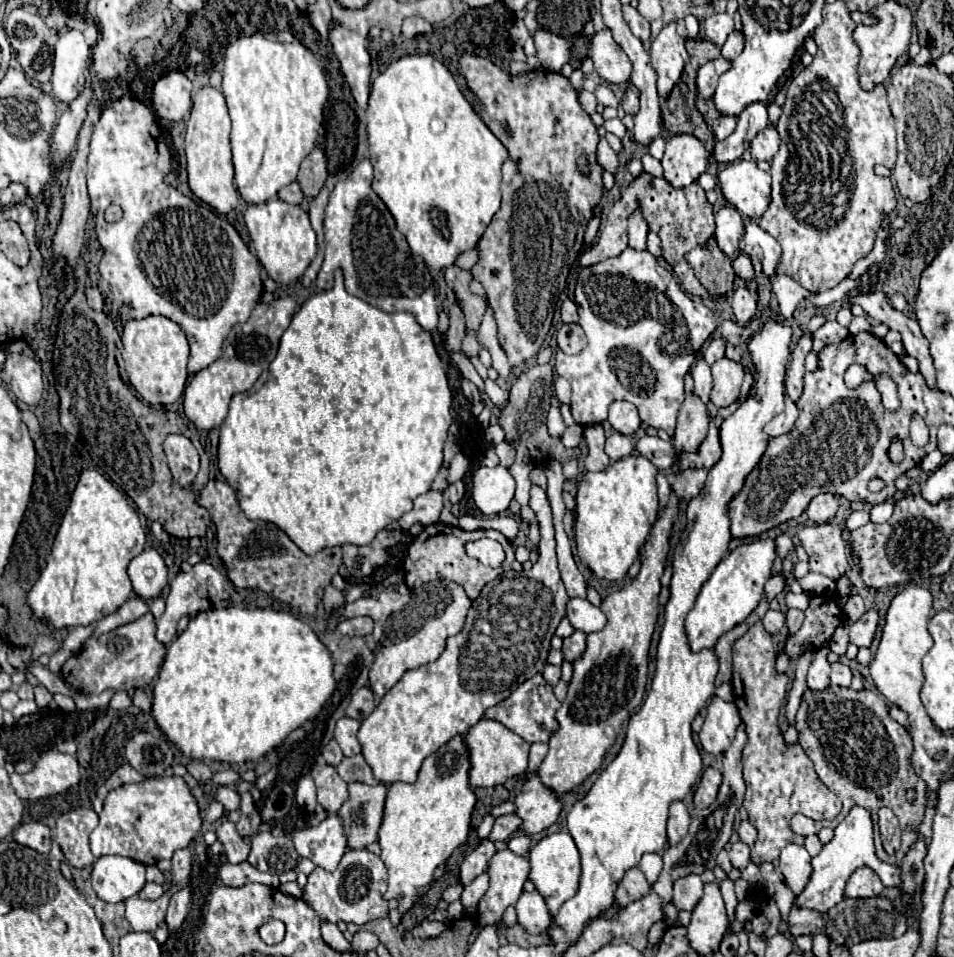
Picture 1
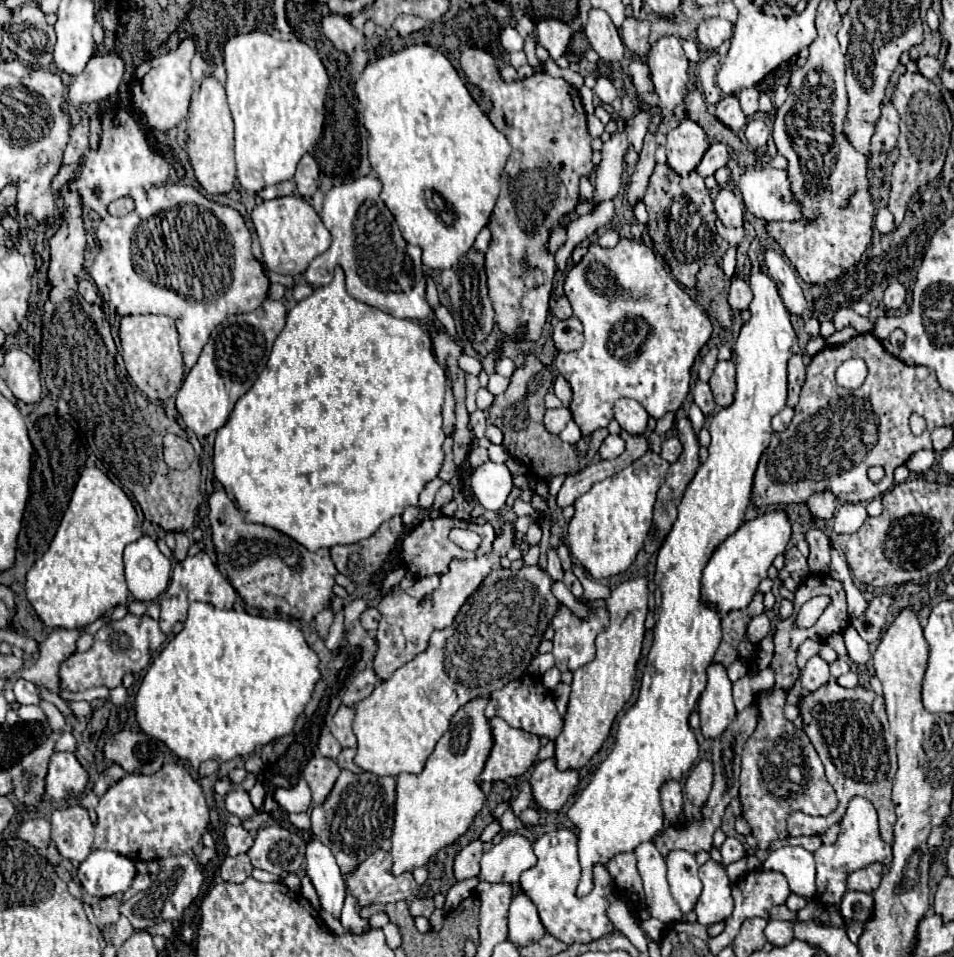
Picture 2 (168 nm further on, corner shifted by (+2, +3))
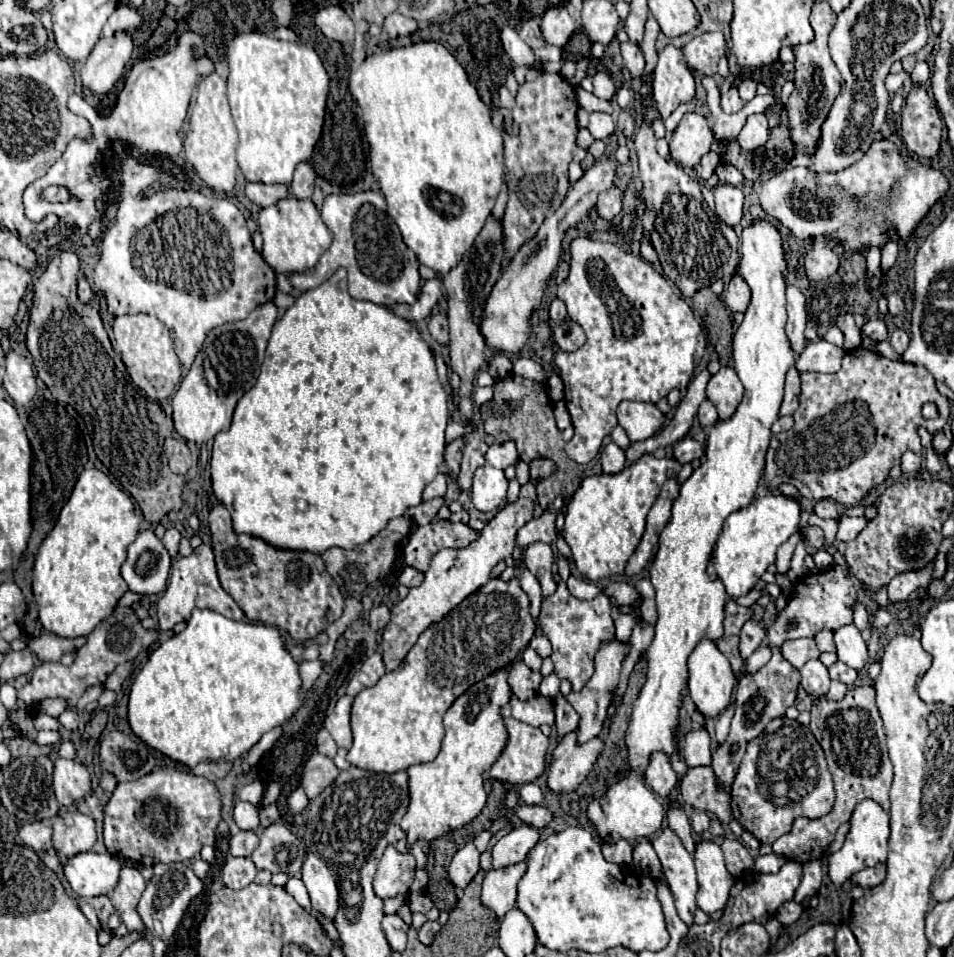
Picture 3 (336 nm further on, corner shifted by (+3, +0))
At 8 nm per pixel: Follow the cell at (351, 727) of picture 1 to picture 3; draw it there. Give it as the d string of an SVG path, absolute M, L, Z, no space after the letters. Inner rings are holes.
M343 695L343 697L337 701L333 713L327 715L327 719L325 719L325 727L327 727L329 733L333 735L335 743L337 743L339 747L345 747L345 749L349 749L351 743L353 743L351 725L349 725L351 705L353 705L353 697Z

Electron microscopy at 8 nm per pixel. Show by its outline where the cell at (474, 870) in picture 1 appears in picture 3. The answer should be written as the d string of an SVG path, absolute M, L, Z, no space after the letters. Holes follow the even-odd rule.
M467 843L463 849L459 849L453 855L447 875L457 889L465 889L471 883L471 879L477 875L479 857L481 857L481 853L477 851L477 847L473 843Z

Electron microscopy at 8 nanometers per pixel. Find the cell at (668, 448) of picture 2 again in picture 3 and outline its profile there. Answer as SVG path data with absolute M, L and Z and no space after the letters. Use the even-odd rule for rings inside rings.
M683 437L677 445L675 445L675 451L673 451L673 457L685 465L685 463L691 463L693 459L699 459L703 455L703 445L699 441L695 441L693 437Z

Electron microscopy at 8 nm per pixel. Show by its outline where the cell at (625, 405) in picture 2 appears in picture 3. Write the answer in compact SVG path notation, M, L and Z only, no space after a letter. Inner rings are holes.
M621 401L617 407L617 419L627 437L635 443L653 437L663 427L667 417L653 403Z

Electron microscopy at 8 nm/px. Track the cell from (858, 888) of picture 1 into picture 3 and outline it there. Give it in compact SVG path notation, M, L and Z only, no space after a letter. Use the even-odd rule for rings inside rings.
M877 863L875 867L867 867L863 871L853 873L851 881L863 889L871 889L875 885L879 885L885 879L885 863Z

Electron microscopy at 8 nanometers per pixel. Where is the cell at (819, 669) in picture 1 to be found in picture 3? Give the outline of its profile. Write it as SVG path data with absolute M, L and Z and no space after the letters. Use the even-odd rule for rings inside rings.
M819 659L807 661L801 667L801 685L811 697L817 699L817 697L827 695L829 683L831 683L831 679L829 679L829 673L827 673L827 667Z

